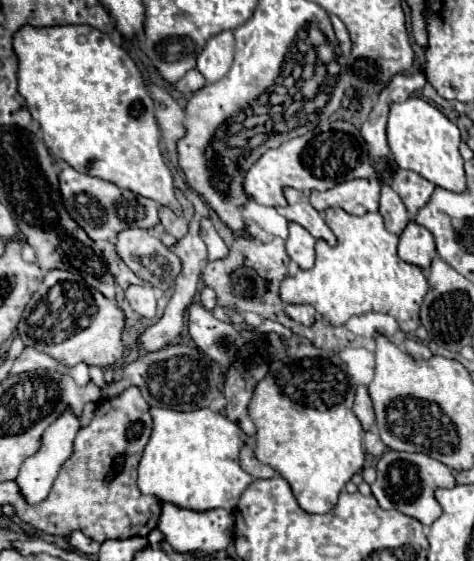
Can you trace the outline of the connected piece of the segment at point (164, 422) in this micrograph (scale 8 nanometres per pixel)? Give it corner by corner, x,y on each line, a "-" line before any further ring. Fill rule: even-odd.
152,407
150,415
154,429
138,465
140,491
190,511
234,509
242,491
252,483
252,477
238,463
242,449
240,427
210,409
182,413

